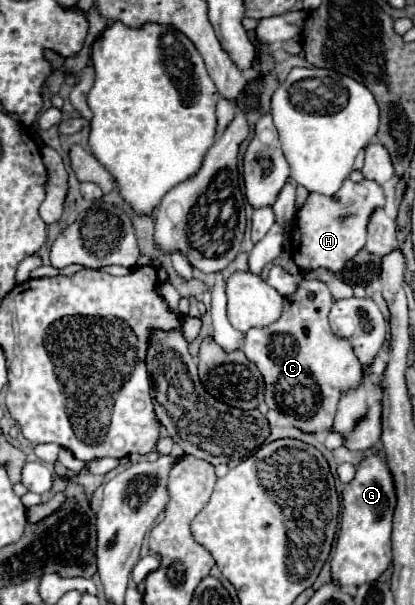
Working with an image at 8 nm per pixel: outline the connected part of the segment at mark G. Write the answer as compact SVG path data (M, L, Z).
M382 454L364 458L350 484L342 490L342 520L336 542L336 552L330 562L332 578L344 586L360 586L374 582L392 562L392 514L396 506L394 482Z

